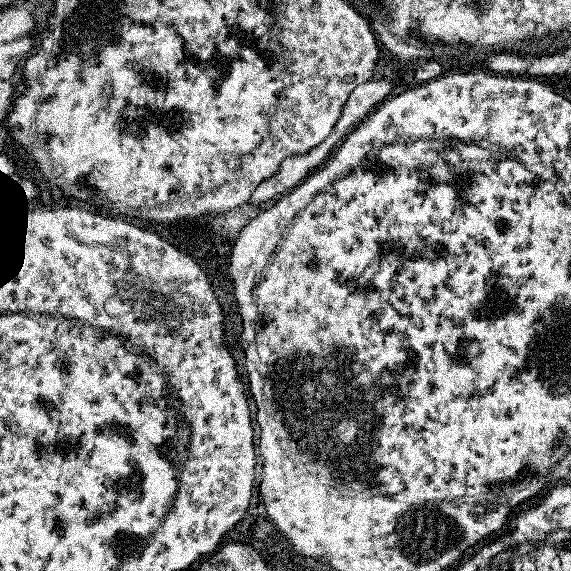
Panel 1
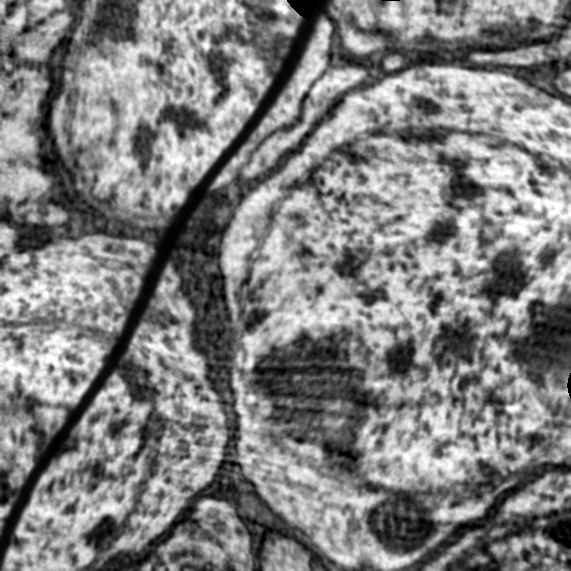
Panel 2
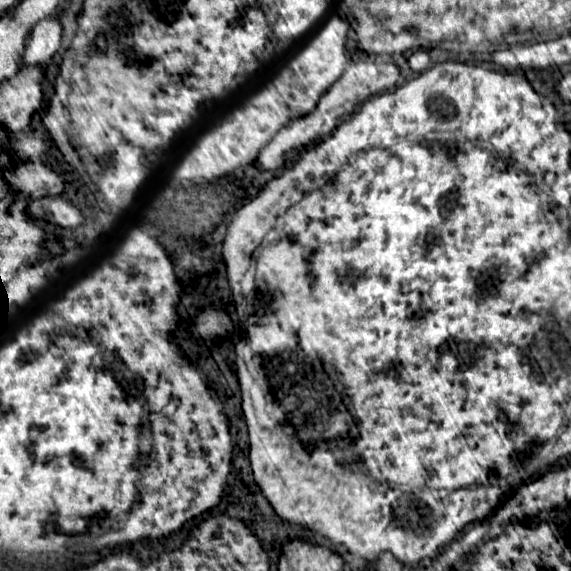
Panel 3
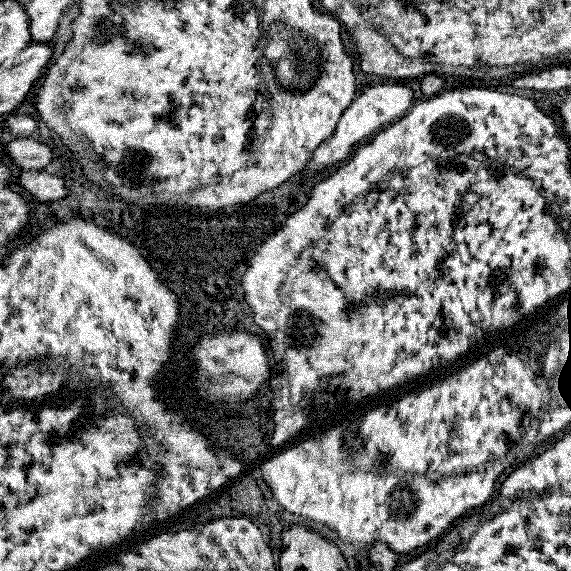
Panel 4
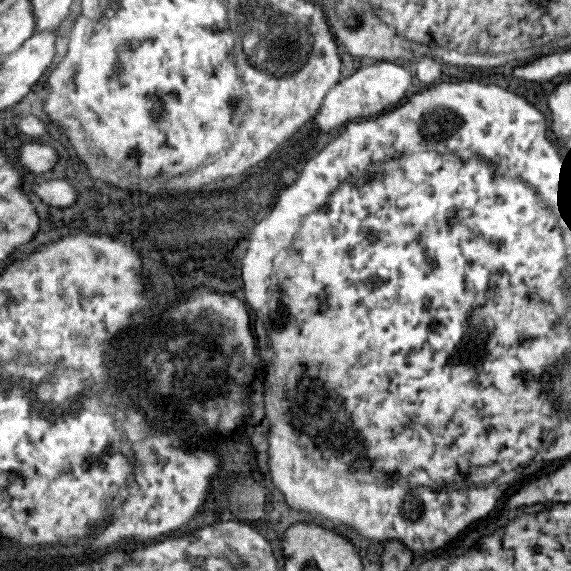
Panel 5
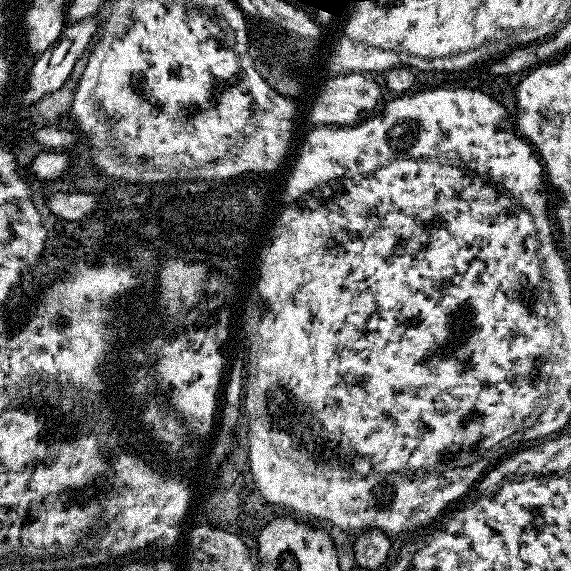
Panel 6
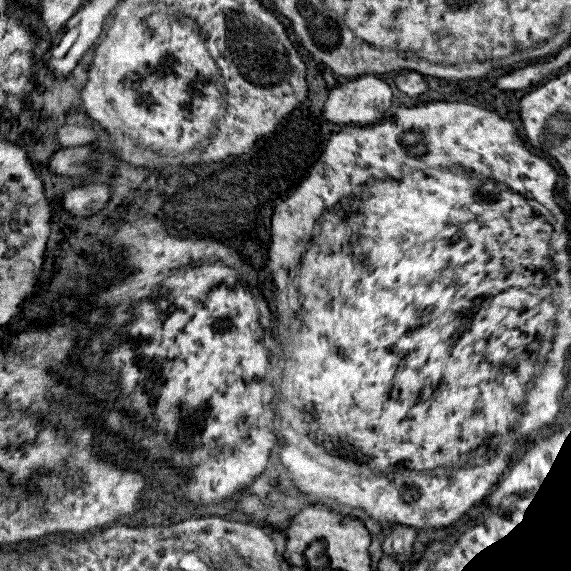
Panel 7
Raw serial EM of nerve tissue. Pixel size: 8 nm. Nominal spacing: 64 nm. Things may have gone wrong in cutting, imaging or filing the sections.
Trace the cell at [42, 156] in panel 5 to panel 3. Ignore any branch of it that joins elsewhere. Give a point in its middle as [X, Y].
[33, 179]

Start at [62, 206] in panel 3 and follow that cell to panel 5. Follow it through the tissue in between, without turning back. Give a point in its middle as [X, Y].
[58, 194]

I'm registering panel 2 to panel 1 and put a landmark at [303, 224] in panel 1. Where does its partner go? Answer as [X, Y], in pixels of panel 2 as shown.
[284, 213]

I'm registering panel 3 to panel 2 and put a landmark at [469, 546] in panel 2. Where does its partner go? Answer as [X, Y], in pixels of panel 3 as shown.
[477, 548]

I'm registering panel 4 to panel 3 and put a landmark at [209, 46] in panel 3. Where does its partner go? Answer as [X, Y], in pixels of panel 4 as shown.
[212, 32]

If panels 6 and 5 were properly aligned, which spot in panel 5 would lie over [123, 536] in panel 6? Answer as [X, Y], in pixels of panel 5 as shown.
[114, 511]

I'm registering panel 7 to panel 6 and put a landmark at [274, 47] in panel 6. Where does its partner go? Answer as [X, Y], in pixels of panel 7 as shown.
[245, 36]

